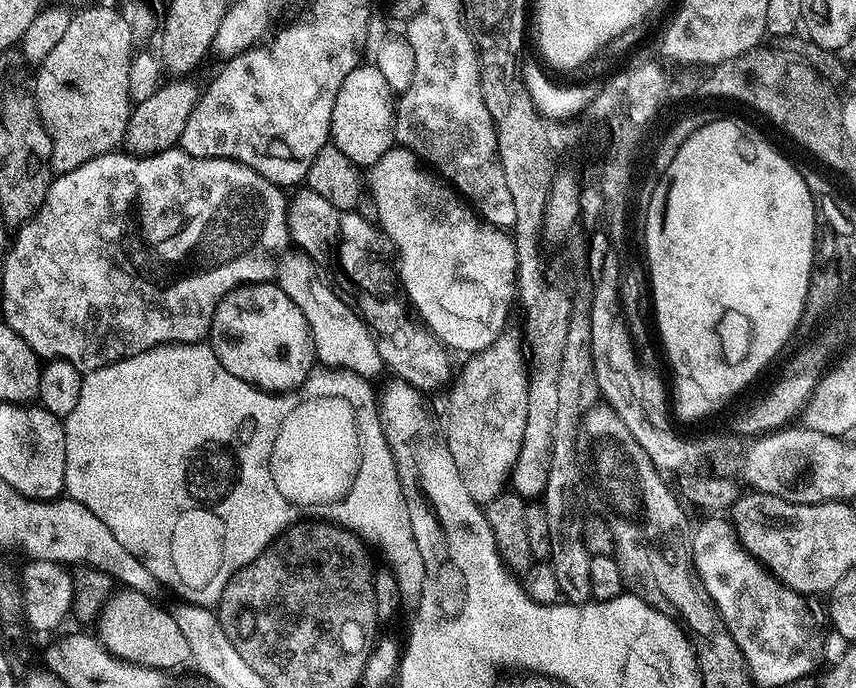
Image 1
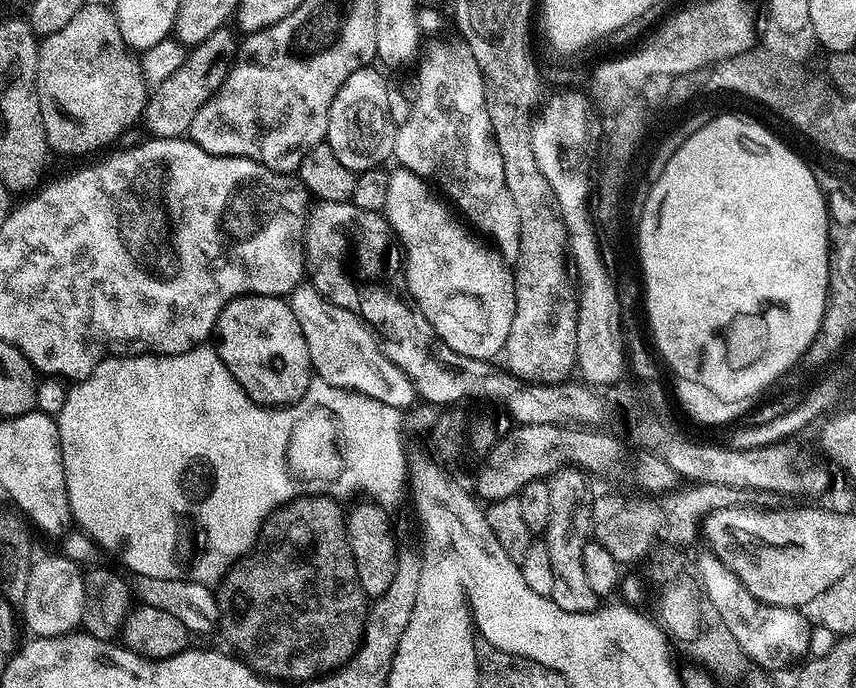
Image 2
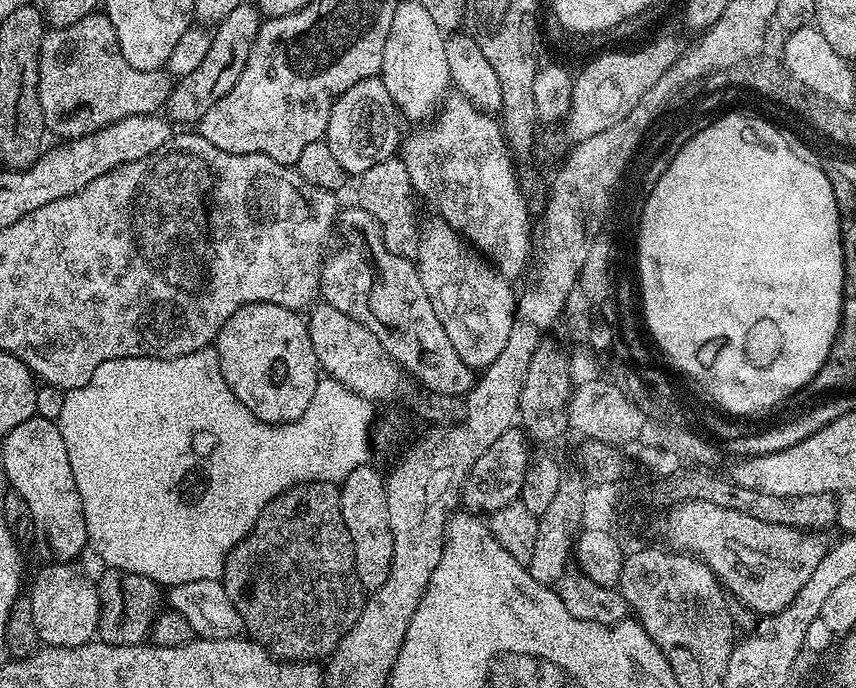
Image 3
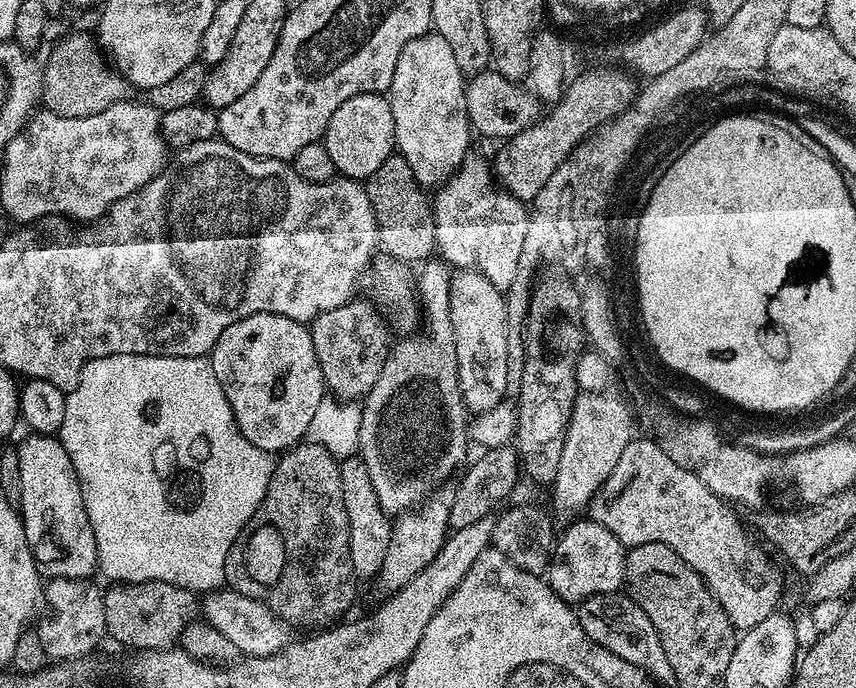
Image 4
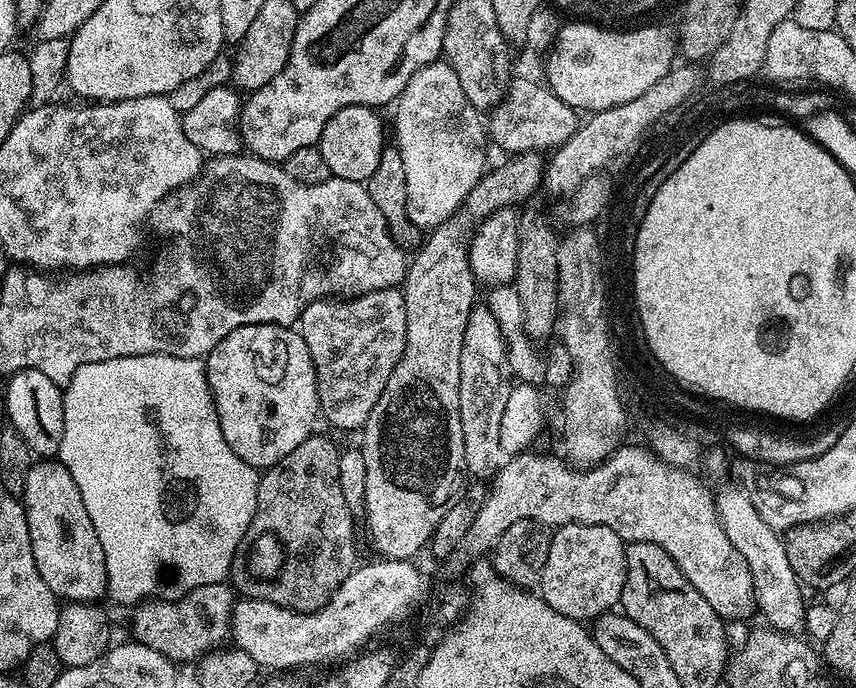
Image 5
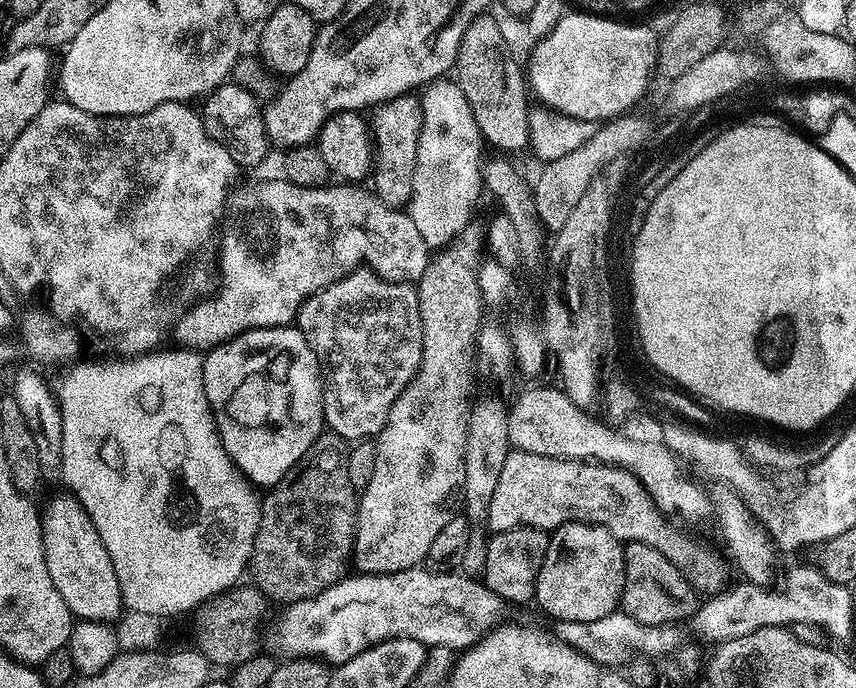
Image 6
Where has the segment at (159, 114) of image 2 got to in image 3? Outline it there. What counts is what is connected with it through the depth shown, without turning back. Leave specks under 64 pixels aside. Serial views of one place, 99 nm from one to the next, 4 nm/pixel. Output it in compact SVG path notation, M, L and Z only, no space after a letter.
M241 2L226 14L226 18L215 25L210 50L206 58L200 63L198 70L179 77L175 83L173 92L168 98L166 116L168 120L180 124L199 125L202 114L218 102L218 98L226 98L230 90L234 90L234 84L238 78L242 78L242 70L246 69L250 50L254 46L254 40L258 36L262 23L262 13L255 3Z

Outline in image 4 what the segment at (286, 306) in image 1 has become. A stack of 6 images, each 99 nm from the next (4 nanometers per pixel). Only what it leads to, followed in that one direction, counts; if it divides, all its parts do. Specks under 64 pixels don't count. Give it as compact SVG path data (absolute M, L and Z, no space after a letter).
M250 314L234 322L234 326L226 326L226 330L222 330L222 338L218 338L213 346L210 359L240 433L251 444L258 446L258 450L283 454L309 435L314 414L318 414L318 406L326 399L326 389L308 324L299 324L280 314Z

